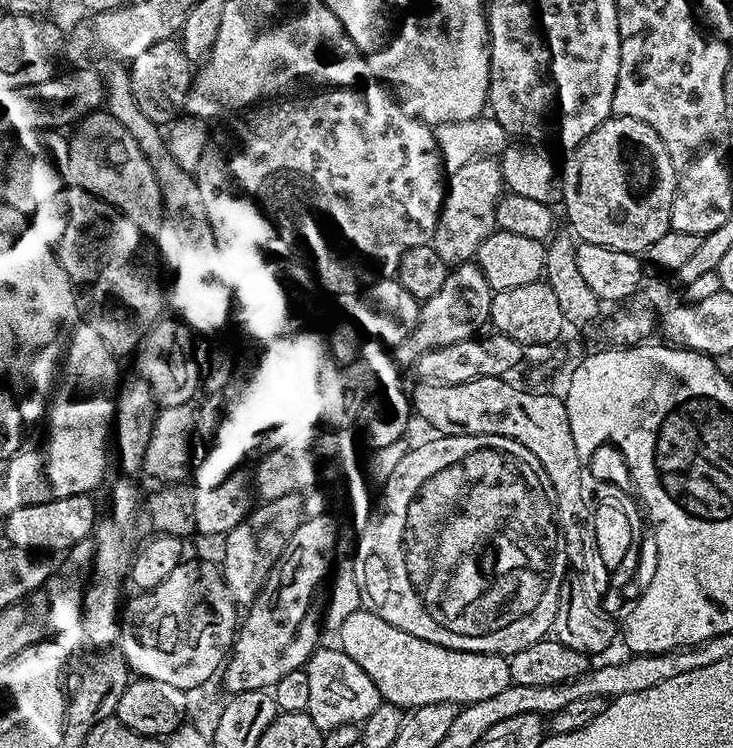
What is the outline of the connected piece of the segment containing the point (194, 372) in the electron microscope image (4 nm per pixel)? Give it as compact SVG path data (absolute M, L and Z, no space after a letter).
M161 319L155 323L142 343L139 371L150 382L154 398L160 408L192 404L196 391L202 388L202 364L196 361L196 352L192 349L194 333L192 329L180 323L179 319Z

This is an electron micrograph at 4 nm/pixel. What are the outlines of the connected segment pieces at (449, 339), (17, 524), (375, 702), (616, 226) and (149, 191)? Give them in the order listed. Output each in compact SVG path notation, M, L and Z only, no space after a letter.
M475 262L455 265L449 271L446 282L442 282L442 290L438 290L434 298L421 303L420 317L412 333L395 345L397 362L412 366L430 350L473 339L481 331L479 328L489 323L492 294L492 288Z
M85 494L22 506L3 517L4 536L8 539L5 541L13 548L43 550L48 554L63 553L95 533L98 511L96 512L96 504L92 499L91 495Z
M317 647L312 655L308 657L306 671L310 684L310 700L307 713L314 722L314 726L318 726L320 732L329 732L338 726L346 726L347 724L363 725L364 720L370 718L370 714L374 714L374 710L378 710L378 706L382 702L378 686L374 686L370 674L366 674L366 670L362 670L362 666L358 666L358 662L354 662L354 658L350 658L339 647Z
M615 114L603 120L577 148L567 153L568 161L562 164L564 212L568 215L567 227L577 241L610 250L637 254L647 253L650 242L658 242L672 226L670 206L674 202L678 166L670 158L662 138L646 122Z
M97 110L75 125L73 132L66 161L71 183L124 213L141 233L155 234L164 213L162 190L158 190L158 178L154 178L146 154L138 150L138 142L130 138L126 126L106 110Z

